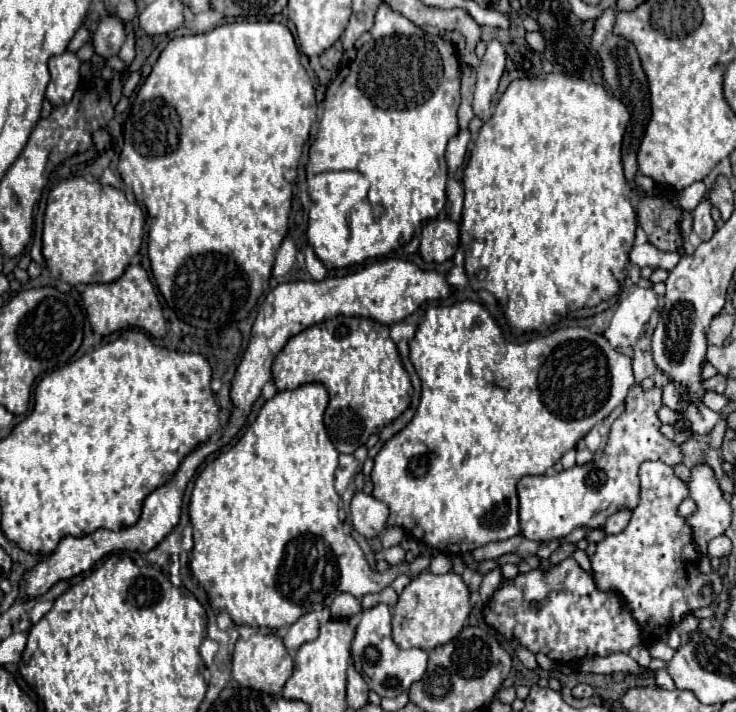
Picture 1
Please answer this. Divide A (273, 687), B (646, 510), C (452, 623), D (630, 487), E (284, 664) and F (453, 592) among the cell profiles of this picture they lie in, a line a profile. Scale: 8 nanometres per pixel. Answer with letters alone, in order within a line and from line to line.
A E
B
C F
D

